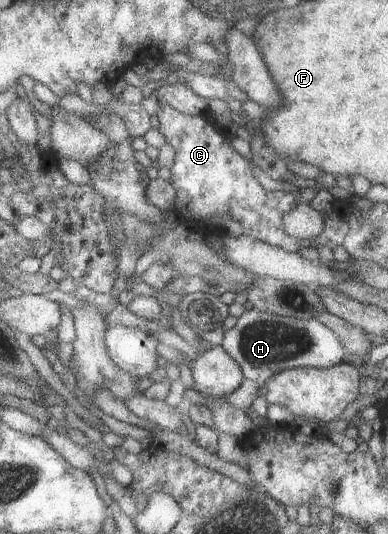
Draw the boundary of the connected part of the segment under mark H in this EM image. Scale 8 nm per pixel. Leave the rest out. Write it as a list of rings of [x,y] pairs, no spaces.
[[[257,308],[245,310],[239,317],[236,325],[226,332],[223,349],[231,354],[232,358],[243,368],[246,379],[265,386],[273,378],[288,369],[298,367],[330,368],[333,364],[340,364],[346,355],[340,338],[317,319],[303,321],[294,317],[278,316],[271,312],[261,312]]]

